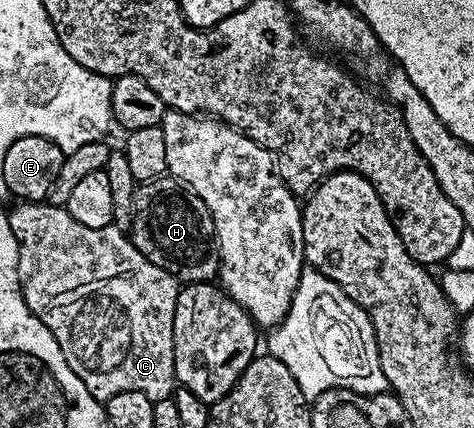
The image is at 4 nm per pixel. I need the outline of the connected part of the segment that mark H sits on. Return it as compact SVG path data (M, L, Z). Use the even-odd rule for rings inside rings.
M166 174L157 180L141 182L133 199L133 227L131 239L139 251L155 266L167 270L179 282L185 284L203 284L218 279L221 261L215 251L213 219L203 202L186 184L180 184Z

